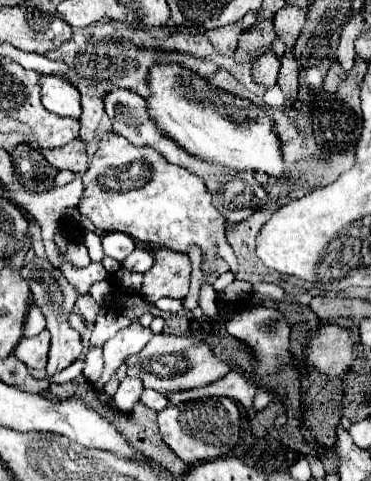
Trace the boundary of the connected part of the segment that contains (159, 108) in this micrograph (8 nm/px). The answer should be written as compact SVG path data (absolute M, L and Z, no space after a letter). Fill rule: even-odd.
M172 62L154 64L150 68L148 90L150 96L146 98L146 110L150 120L186 154L204 162L222 164L236 174L264 172L274 178L284 176L282 140L274 122L264 116L262 106L220 90L196 72Z

